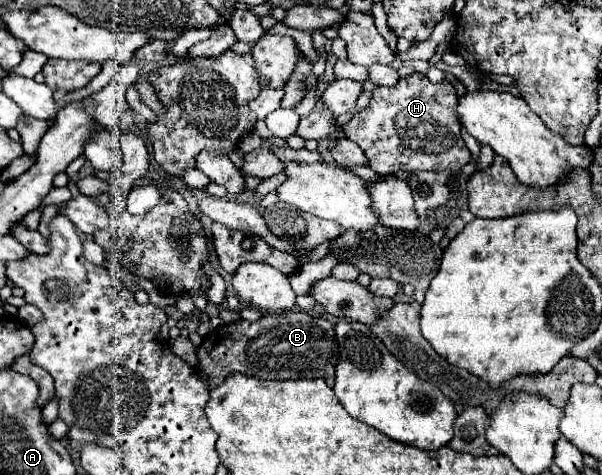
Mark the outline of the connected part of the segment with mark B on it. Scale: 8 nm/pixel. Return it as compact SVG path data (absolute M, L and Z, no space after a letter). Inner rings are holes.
M281 311L267 313L257 323L237 321L217 327L203 339L197 355L199 367L207 373L211 385L221 385L231 373L243 373L269 381L321 377L329 387L333 387L339 347L333 323L329 319L321 315L309 315L305 311Z

